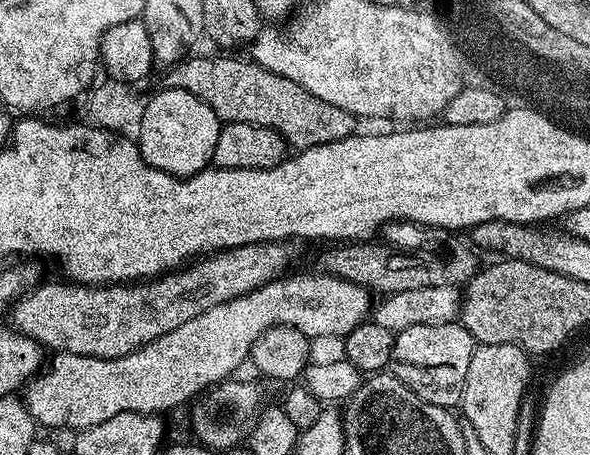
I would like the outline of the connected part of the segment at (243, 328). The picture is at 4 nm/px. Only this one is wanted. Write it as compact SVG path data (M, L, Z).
M290 274L288 277L273 279L251 293L235 297L223 305L215 305L207 309L207 313L199 313L199 317L191 317L191 321L179 325L179 329L171 329L171 333L163 333L163 337L144 343L138 351L132 351L123 357L104 359L58 351L24 388L25 407L31 413L33 420L42 428L70 427L73 433L99 425L100 422L108 421L124 411L144 415L166 413L165 411L179 406L180 403L188 404L196 400L202 393L208 392L209 388L216 387L218 383L223 383L230 378L236 372L233 370L244 359L246 362L250 358L253 342L267 329L272 327L299 329L299 333L309 336L310 340L317 341L317 339L329 339L332 335L344 337L347 333L351 333L351 329L355 329L370 318L371 295L360 283L353 283L350 279L340 279L334 275L316 274Z

